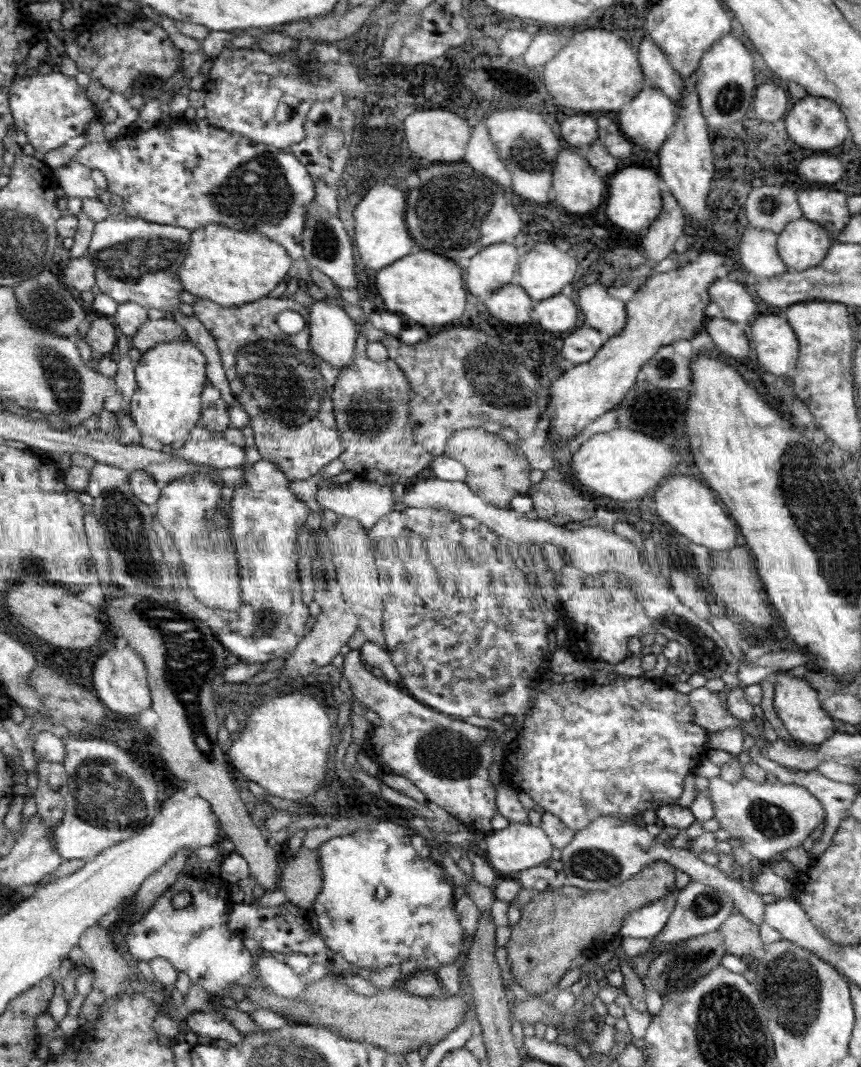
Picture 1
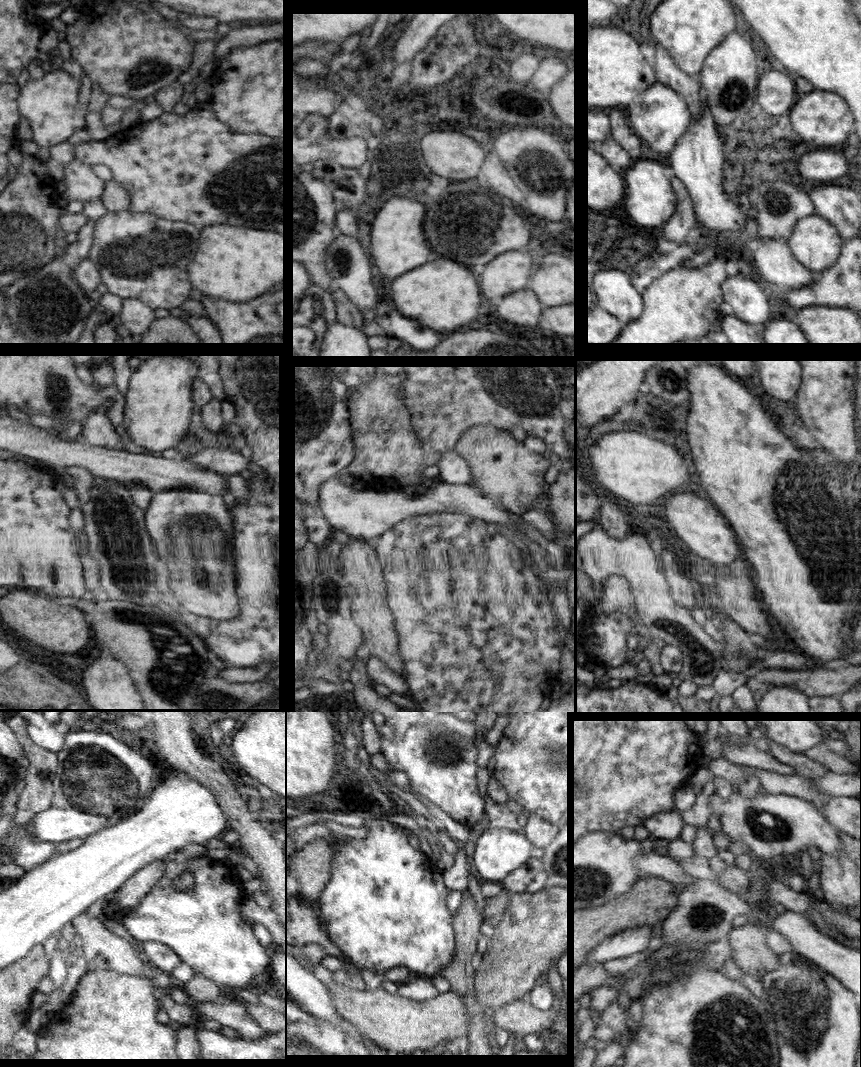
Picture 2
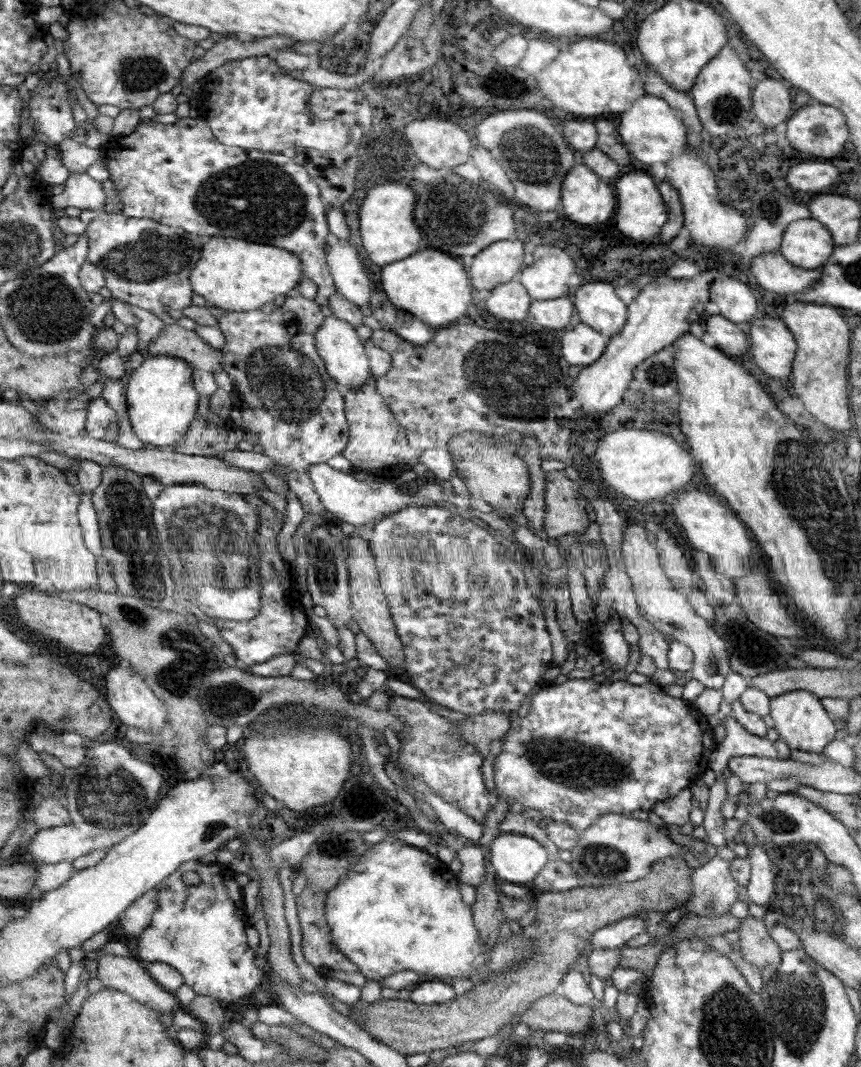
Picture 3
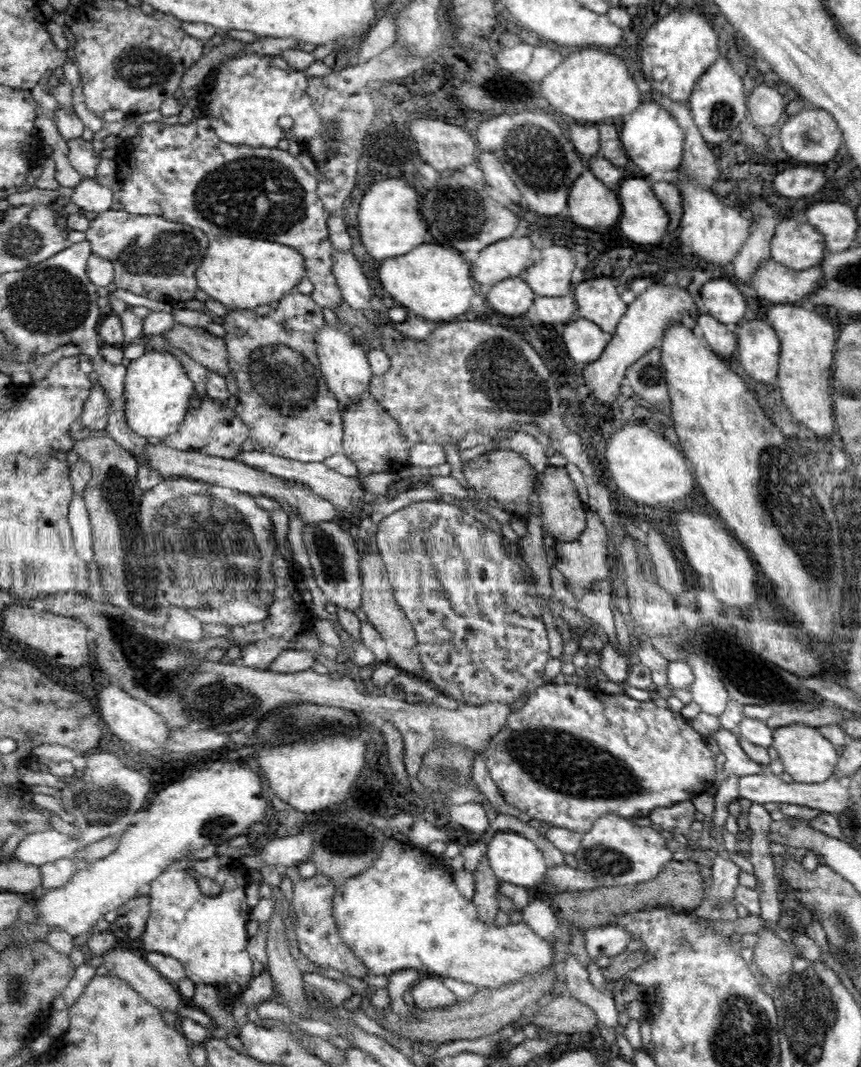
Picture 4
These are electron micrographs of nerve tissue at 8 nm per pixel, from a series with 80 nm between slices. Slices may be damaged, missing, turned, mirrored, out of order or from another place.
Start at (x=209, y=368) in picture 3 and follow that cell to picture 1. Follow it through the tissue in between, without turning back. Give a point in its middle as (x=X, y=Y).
(x=152, y=332)

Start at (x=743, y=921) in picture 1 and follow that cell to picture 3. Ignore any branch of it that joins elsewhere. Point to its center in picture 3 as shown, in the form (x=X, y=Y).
(x=755, y=946)

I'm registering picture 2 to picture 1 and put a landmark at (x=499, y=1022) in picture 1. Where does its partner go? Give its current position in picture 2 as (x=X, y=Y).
(x=476, y=1025)

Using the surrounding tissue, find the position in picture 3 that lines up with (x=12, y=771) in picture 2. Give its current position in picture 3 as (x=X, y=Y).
(x=23, y=784)

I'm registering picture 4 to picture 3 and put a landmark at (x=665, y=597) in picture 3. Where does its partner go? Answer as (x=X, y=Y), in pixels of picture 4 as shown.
(x=660, y=611)

